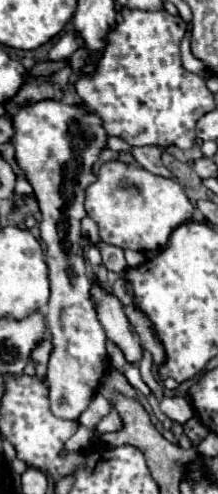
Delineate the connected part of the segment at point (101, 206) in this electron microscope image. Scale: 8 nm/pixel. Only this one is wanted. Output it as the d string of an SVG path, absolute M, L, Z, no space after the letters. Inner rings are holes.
M109 161L101 165L97 179L85 189L85 209L99 225L105 243L133 251L159 251L167 245L173 229L193 217L195 205L177 179L159 177L123 161Z

